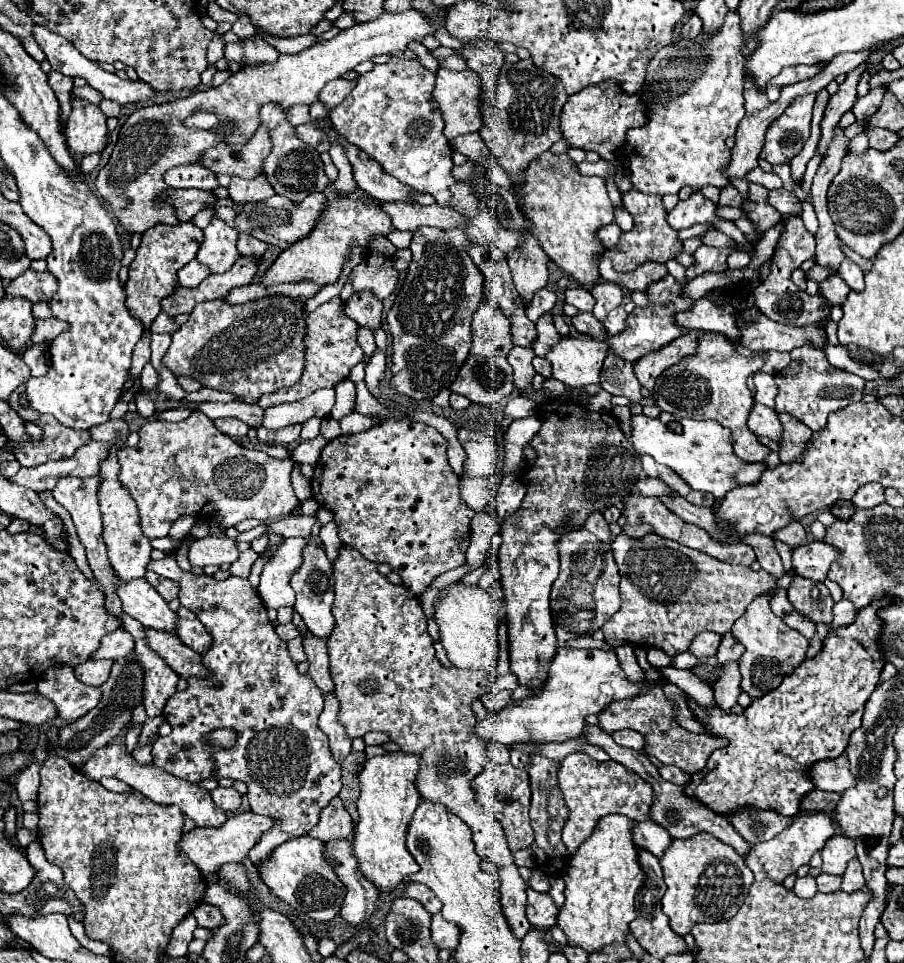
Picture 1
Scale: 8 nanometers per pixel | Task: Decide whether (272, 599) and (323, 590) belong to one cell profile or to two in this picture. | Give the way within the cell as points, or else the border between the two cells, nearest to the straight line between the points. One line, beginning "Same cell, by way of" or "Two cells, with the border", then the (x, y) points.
Two cells, with the border (293, 609), (296, 593), (290, 584), (291, 577), (302, 565), (305, 547), (306, 544), (309, 544), (308, 539)

